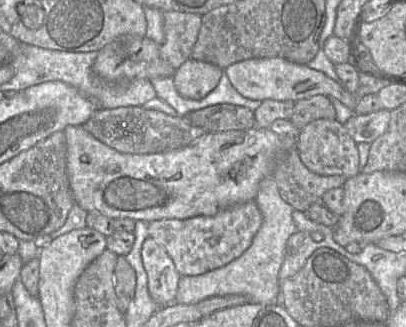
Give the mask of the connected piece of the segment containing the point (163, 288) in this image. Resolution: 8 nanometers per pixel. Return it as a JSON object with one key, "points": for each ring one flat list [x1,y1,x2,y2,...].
{"points":[[151,237,143,242,141,255,148,278,148,291,151,298,159,307,175,303,181,275,171,257]]}

